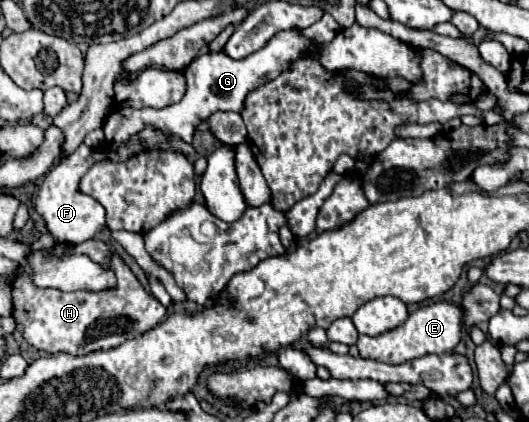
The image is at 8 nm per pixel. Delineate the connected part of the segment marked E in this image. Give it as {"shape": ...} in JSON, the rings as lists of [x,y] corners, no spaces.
{"shape":[[[434,302],[428,306],[416,308],[404,324],[400,324],[394,330],[388,330],[380,336],[360,336],[358,338],[358,350],[362,358],[372,358],[378,362],[388,362],[388,364],[400,364],[408,362],[418,356],[426,354],[442,354],[442,352],[452,352],[456,344],[462,338],[462,320],[464,320],[464,308],[454,302]]]}

